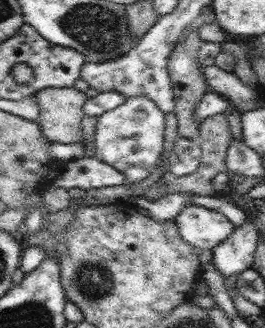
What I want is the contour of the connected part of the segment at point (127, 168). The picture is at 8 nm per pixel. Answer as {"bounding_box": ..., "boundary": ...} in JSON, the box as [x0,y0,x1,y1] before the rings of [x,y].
{"bounding_box":[95,96,166,186],"boundary":[[[147,96],[137,101],[123,103],[113,111],[97,116],[95,123],[95,156],[123,173],[125,186],[141,184],[156,171],[164,153],[164,129],[166,113]]]}

